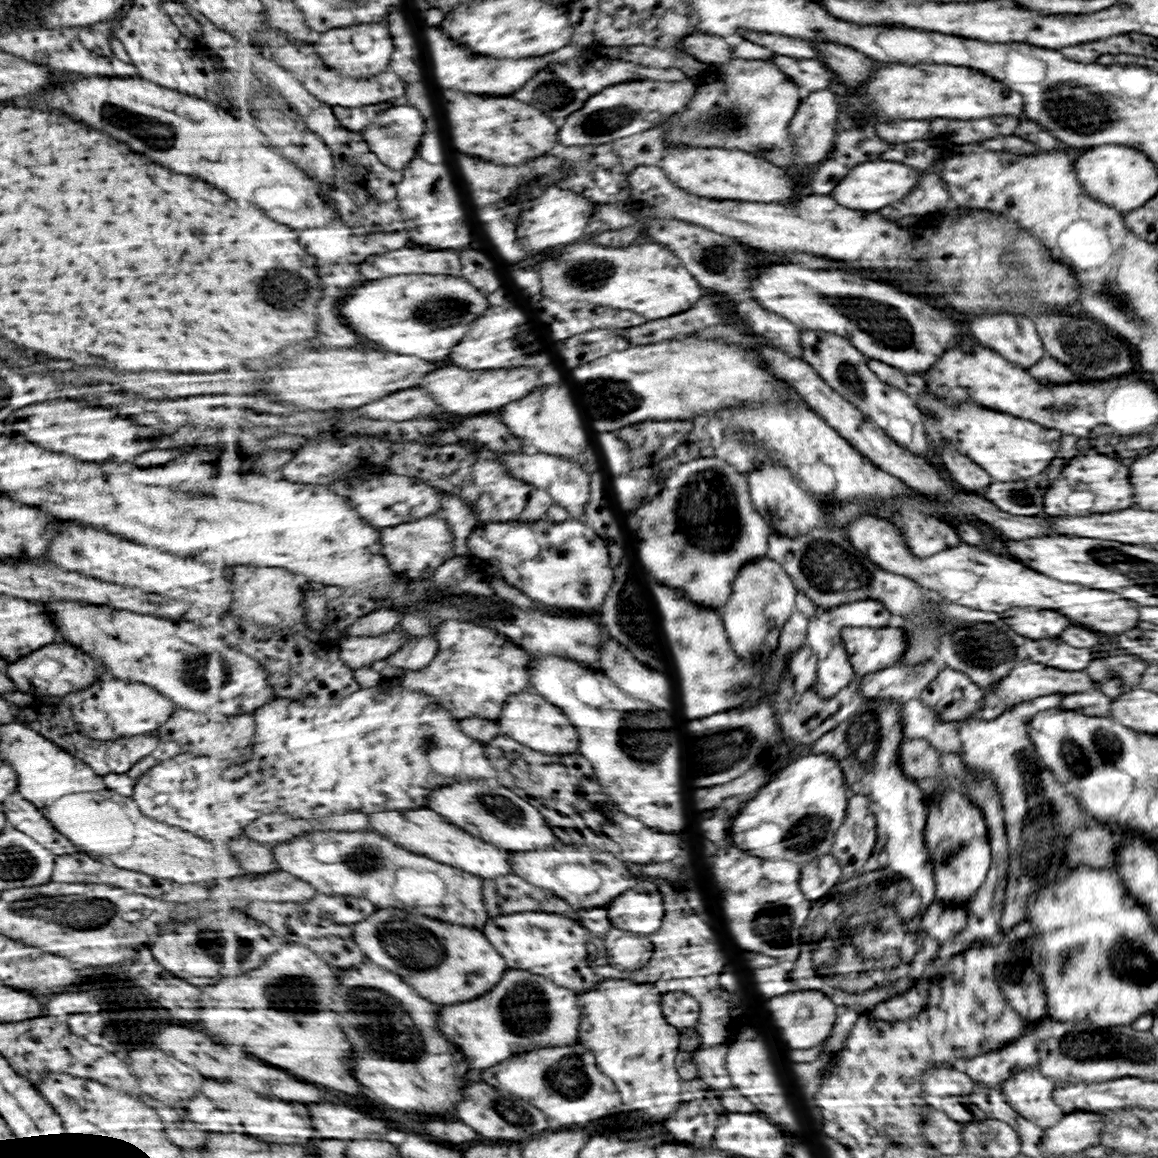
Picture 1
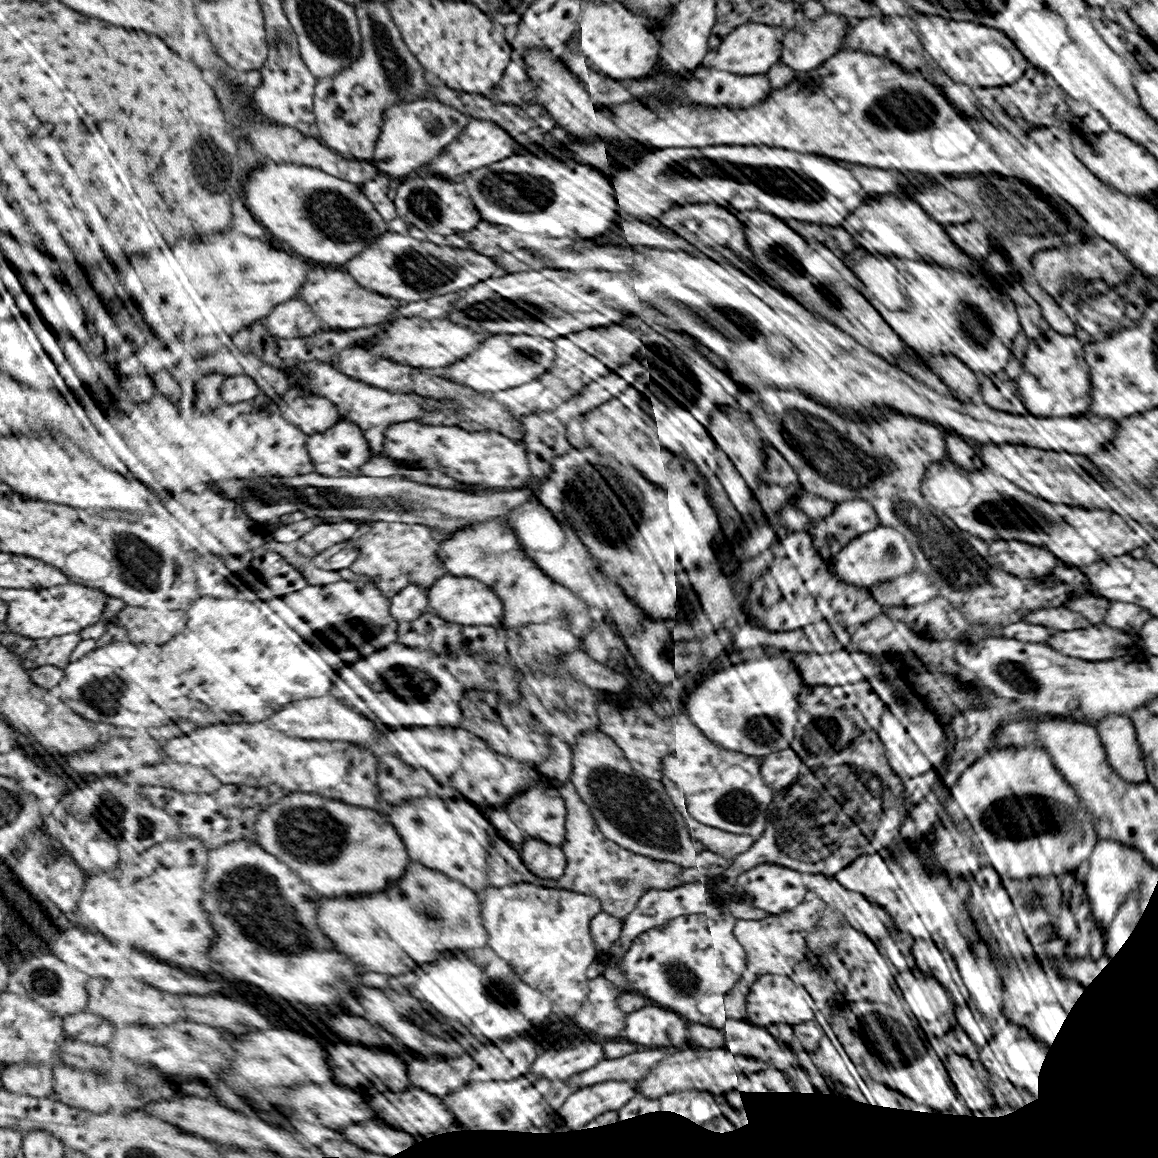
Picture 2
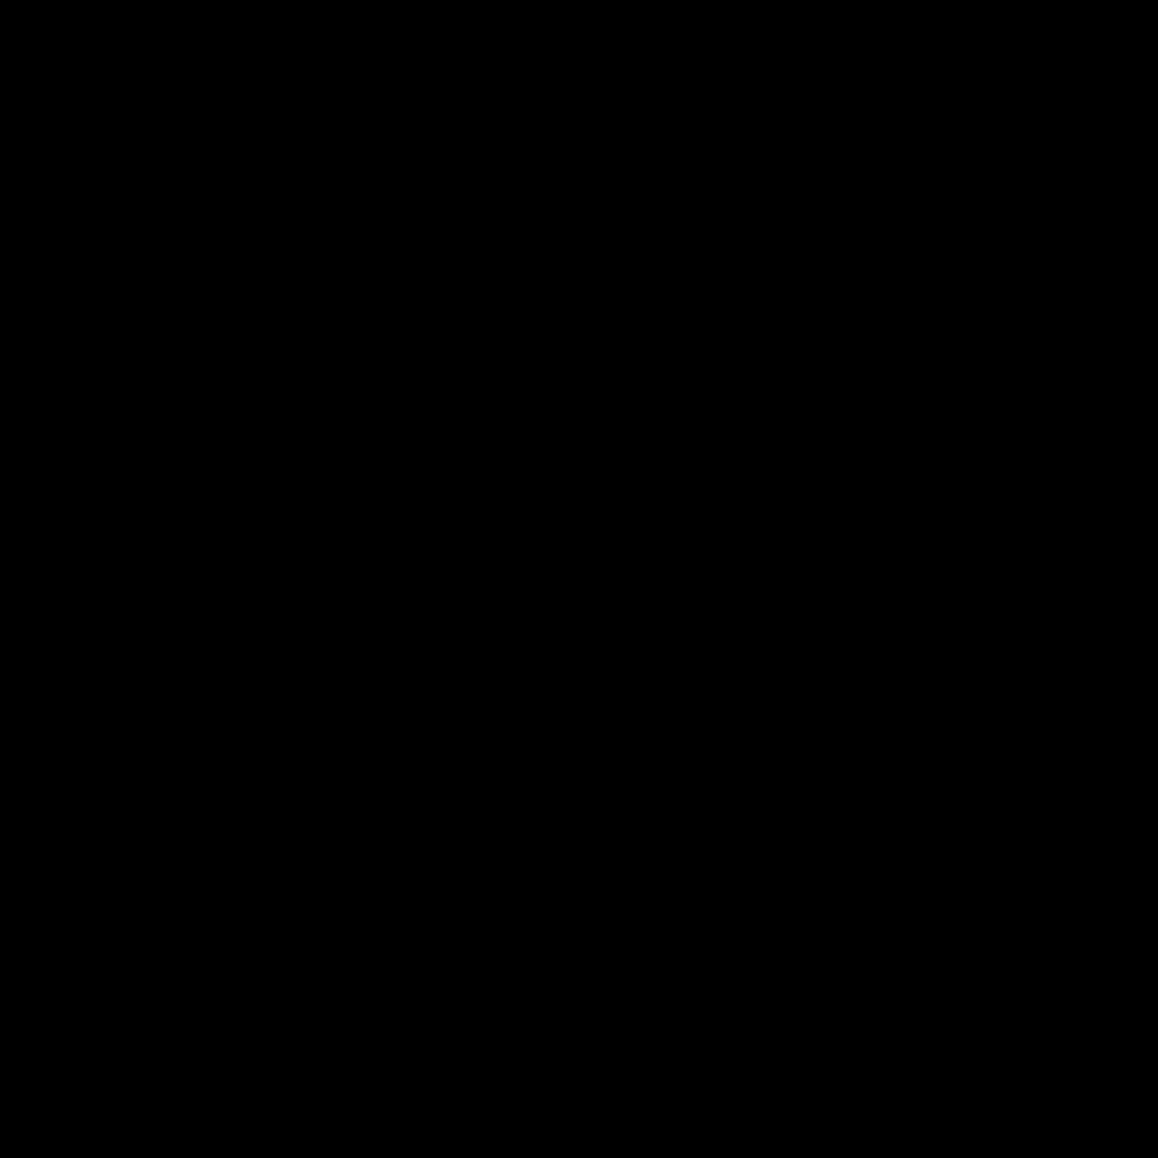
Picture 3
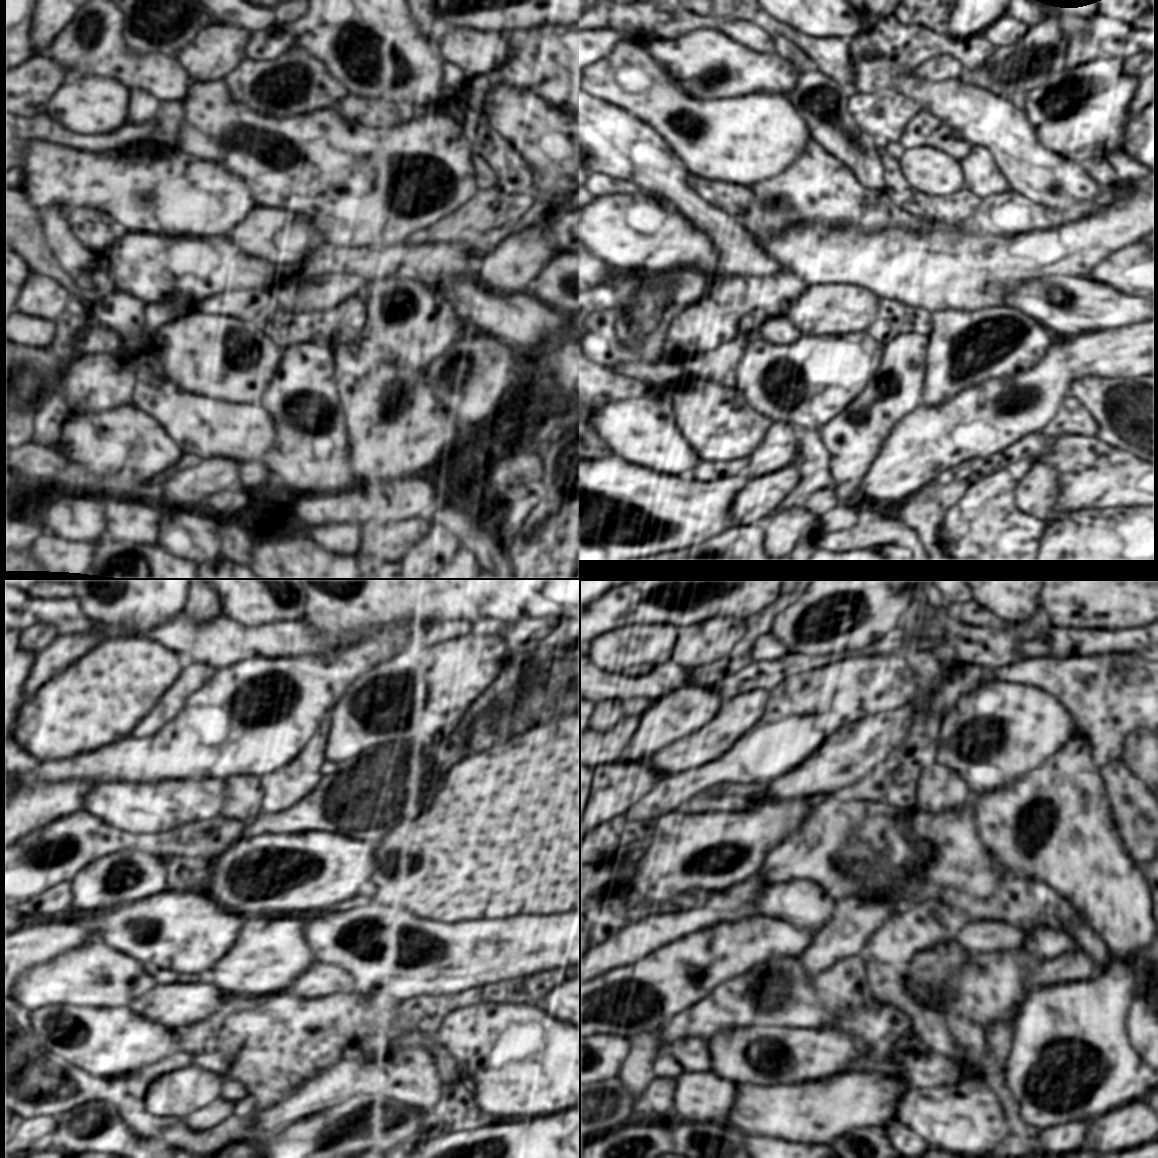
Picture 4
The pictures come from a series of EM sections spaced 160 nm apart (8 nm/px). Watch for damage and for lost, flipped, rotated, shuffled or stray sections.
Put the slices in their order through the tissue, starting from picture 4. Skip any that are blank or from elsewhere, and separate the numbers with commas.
4, 2, 1

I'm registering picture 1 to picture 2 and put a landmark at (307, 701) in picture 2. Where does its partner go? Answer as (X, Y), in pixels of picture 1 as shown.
(382, 815)

